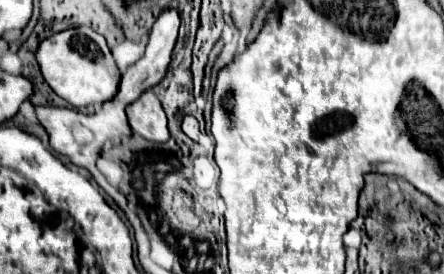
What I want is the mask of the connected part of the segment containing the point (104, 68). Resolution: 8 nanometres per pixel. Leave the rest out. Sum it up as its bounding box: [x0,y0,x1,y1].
[36,26,120,108]

